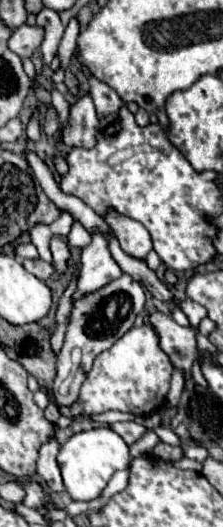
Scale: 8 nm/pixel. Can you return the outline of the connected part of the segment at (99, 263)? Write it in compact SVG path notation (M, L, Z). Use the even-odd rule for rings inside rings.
M92 233L90 245L86 245L80 253L80 273L78 273L78 295L72 299L82 297L82 293L92 293L102 285L118 279L122 275L120 265L112 257L110 249L110 235L108 233Z

